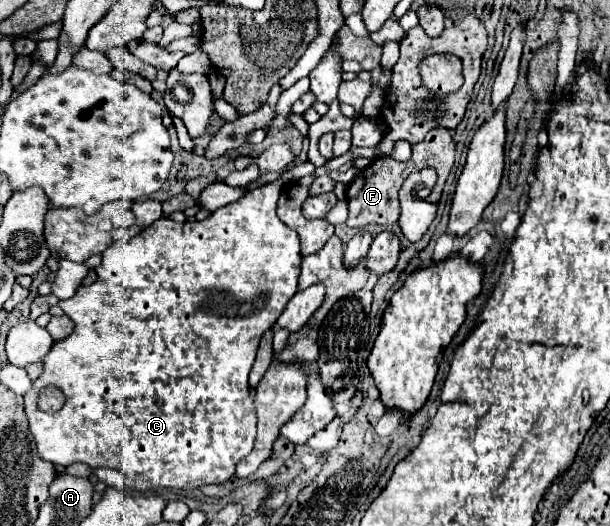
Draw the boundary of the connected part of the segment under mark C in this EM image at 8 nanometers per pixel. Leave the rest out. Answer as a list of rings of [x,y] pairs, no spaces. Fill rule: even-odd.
[[[286,171],[280,174],[278,181],[258,187],[254,191],[248,191],[242,199],[226,207],[220,207],[204,221],[174,223],[162,217],[160,221],[156,221],[156,225],[150,225],[148,229],[138,233],[134,239],[130,239],[126,253],[120,253],[120,243],[110,245],[102,253],[100,267],[96,267],[98,279],[92,285],[78,287],[72,299],[58,303],[62,311],[74,321],[74,331],[66,339],[56,341],[52,349],[46,353],[46,357],[42,357],[42,365],[44,365],[42,375],[36,381],[32,381],[32,389],[24,395],[30,431],[36,439],[38,453],[40,457],[44,457],[44,461],[50,461],[62,467],[68,467],[72,463],[86,463],[92,469],[114,467],[124,473],[126,487],[136,489],[136,491],[148,491],[148,489],[158,489],[158,487],[198,489],[210,483],[224,483],[234,475],[236,463],[252,451],[254,437],[256,437],[256,415],[254,415],[248,375],[256,357],[258,343],[262,335],[274,327],[288,299],[298,291],[298,275],[300,275],[300,261],[302,261],[300,239],[298,239],[298,233],[292,231],[288,225],[284,225],[276,215],[276,201],[282,191],[284,173]],[[50,385],[62,389],[66,395],[64,407],[56,413],[44,413],[36,407],[40,389],[50,387]]]

